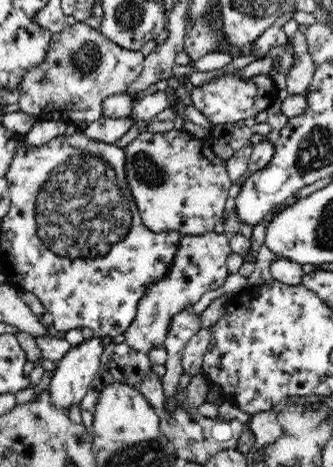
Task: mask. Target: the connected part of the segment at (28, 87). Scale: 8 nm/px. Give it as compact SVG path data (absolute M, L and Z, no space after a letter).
M77 21L74 25L67 26L60 34L52 35L46 60L28 70L28 73L24 75L22 83L18 85L19 111L35 118L38 122L90 123L97 121L103 117L101 106L103 99L126 92L130 83L141 74L144 59L142 53L123 49L109 41L100 31L92 29L84 22Z

